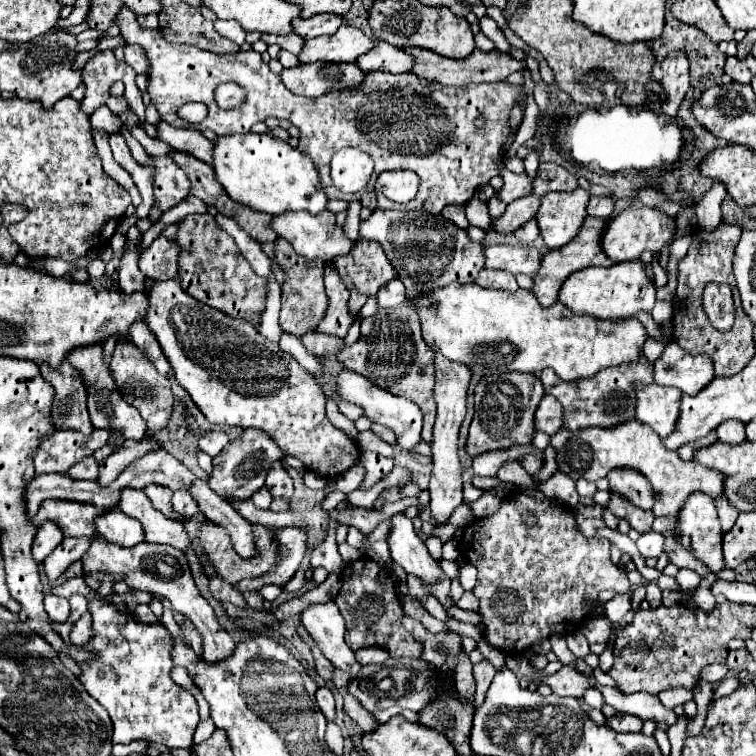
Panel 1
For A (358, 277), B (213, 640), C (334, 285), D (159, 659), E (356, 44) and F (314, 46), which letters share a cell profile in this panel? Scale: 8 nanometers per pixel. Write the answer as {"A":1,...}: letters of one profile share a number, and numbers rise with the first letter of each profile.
{"A":1,"B":2,"C":3,"D":4,"E":5,"F":5}

